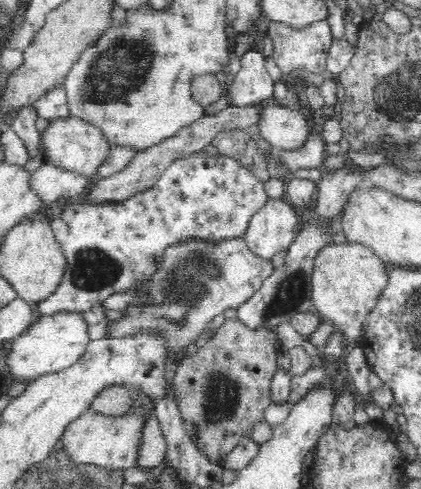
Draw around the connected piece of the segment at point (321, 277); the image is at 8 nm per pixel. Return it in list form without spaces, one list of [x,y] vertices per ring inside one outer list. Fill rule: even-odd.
[[[349,241],[342,244],[331,243],[324,247],[315,258],[314,273],[311,279],[312,304],[322,317],[331,319],[344,339],[360,343],[363,322],[366,321],[370,311],[375,309],[383,290],[390,285],[390,269],[391,266],[387,265],[368,245]]]

